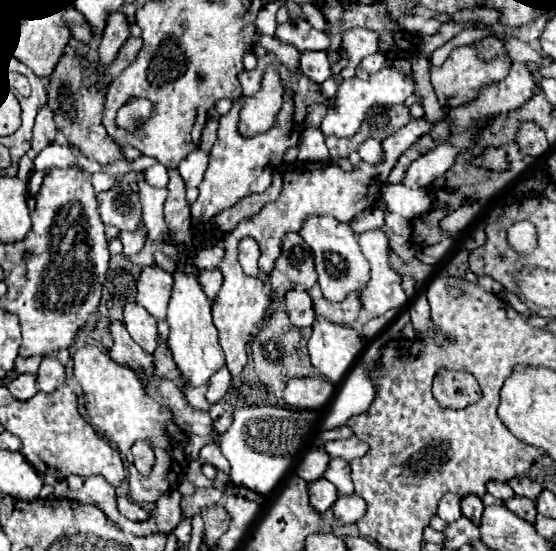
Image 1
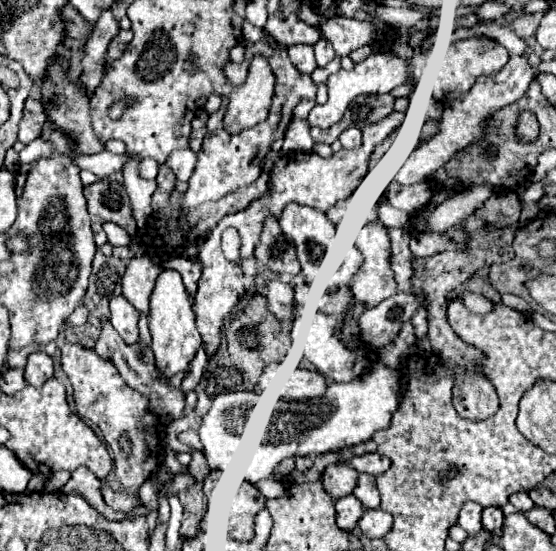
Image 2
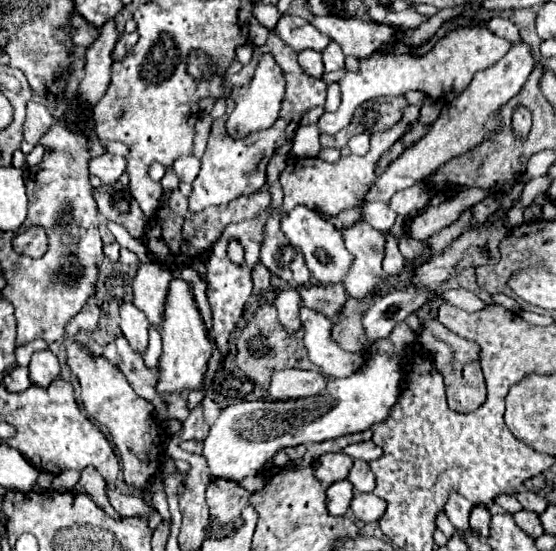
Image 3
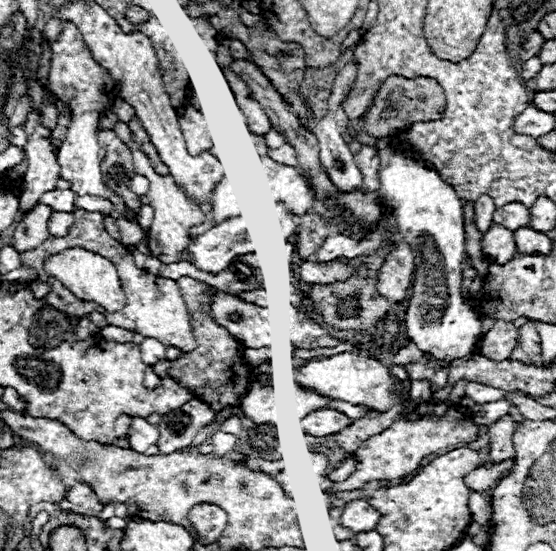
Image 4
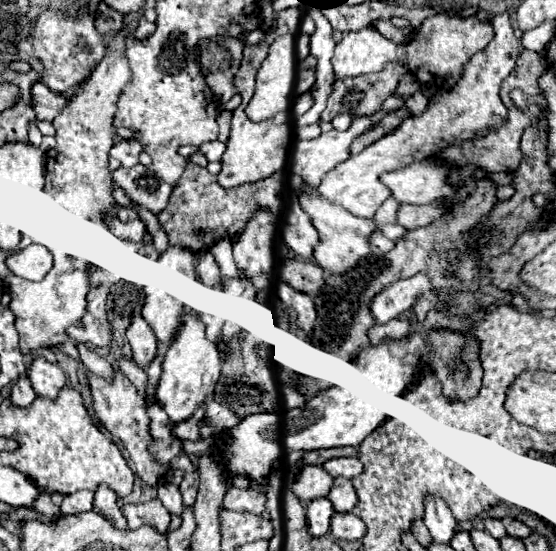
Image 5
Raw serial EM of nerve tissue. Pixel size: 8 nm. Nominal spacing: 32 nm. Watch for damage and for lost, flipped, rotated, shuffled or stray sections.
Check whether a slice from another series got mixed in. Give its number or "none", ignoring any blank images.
none

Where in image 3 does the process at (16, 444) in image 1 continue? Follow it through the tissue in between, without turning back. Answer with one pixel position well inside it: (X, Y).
(2, 431)

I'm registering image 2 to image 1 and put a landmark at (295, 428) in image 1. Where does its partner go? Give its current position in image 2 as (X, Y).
(285, 418)

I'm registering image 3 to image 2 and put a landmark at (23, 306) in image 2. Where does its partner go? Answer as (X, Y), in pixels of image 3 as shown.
(29, 305)

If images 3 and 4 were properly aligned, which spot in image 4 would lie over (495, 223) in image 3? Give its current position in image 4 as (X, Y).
(257, 42)

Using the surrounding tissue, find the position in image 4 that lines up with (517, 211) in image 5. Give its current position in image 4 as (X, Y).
(257, 38)

